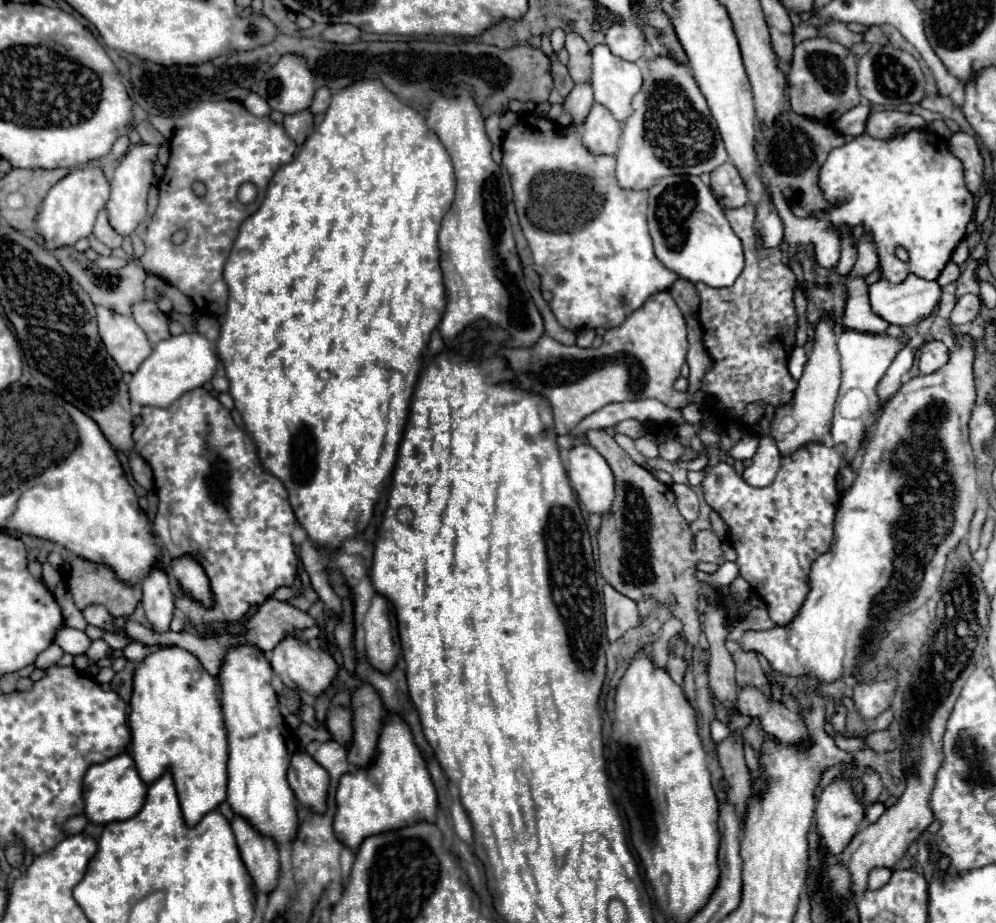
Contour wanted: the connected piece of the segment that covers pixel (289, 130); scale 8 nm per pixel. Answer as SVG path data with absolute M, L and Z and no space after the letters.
M302 111L296 115L286 115L282 125L284 125L286 135L296 143L296 147L300 147L304 143L304 139L308 137L308 131L312 129L312 115L308 115L308 111Z

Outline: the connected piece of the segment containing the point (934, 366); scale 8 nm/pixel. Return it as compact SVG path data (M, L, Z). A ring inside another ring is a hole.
M930 341L920 349L920 373L930 375L942 369L950 359L950 349L940 341Z

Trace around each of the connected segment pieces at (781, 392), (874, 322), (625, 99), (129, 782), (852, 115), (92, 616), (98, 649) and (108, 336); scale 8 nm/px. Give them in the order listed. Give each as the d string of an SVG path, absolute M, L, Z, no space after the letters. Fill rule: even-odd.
M752 203L740 209L726 209L724 213L740 237L746 255L746 267L736 279L736 301L732 299L730 289L712 289L704 283L696 283L700 295L700 323L702 323L702 341L712 359L712 371L702 379L702 391L710 397L718 397L718 411L726 423L750 425L752 431L760 437L760 447L752 457L752 465L746 467L746 481L752 487L766 487L776 477L780 467L780 451L772 439L768 439L768 427L772 427L772 411L780 403L792 399L796 381L790 379L786 361L794 349L794 273L788 263L782 261L782 251L760 251L756 247L752 219Z
M846 275L846 277L840 277L840 281L848 289L844 325L856 331L866 331L866 333L876 333L876 335L884 333L888 329L888 323L884 323L884 319L880 319L878 315L872 315L872 309L868 307L866 277Z
M596 45L592 49L592 89L594 101L604 105L618 123L624 123L632 113L632 99L642 91L644 77L642 67L638 63L630 63L624 59L616 59L604 45Z
M128 753L116 755L108 761L92 765L88 769L88 773L84 777L84 789L82 789L84 815L94 825L106 825L112 821L130 819L144 805L144 791L146 791L146 785L140 779L132 757Z
M860 103L858 107L850 109L848 113L844 113L838 121L836 121L836 129L846 135L846 137L856 137L856 135L862 135L864 129L866 129L866 119L870 115L870 105L866 103Z
M92 605L92 607L86 607L84 609L84 619L88 625L96 625L100 629L112 629L114 623L112 623L112 615L100 607L100 605Z
M98 639L98 641L94 641L94 643L90 645L90 649L88 649L84 655L88 657L90 665L96 665L96 661L98 661L98 659L106 657L106 651L108 651L108 643L106 643L106 641L102 641L102 639Z
M98 307L98 331L100 337L124 373L134 373L140 363L152 353L150 341L132 317L118 315L106 307Z

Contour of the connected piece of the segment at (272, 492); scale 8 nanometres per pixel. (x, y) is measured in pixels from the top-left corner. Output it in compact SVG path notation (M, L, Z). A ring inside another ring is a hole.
M204 387L188 391L188 399L178 399L166 409L144 407L140 417L142 423L134 429L134 449L144 457L154 473L156 495L160 499L154 531L170 557L190 553L202 563L214 593L212 607L204 607L194 599L188 599L174 583L178 597L176 605L198 629L214 623L214 635L222 635L226 633L226 621L238 621L250 605L262 605L278 587L290 587L294 583L298 557L290 533L296 517L288 503L286 487L278 477L262 471L262 461L252 437L234 425L230 411L226 411Z

